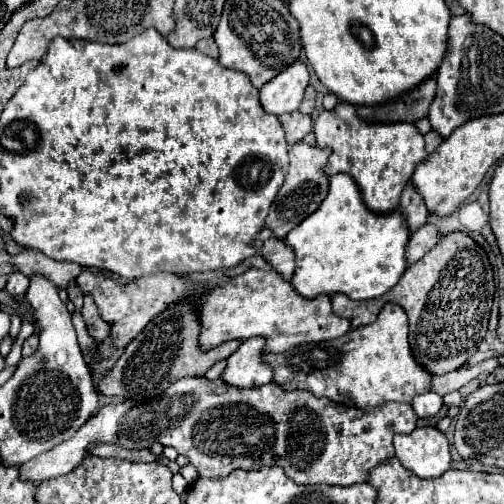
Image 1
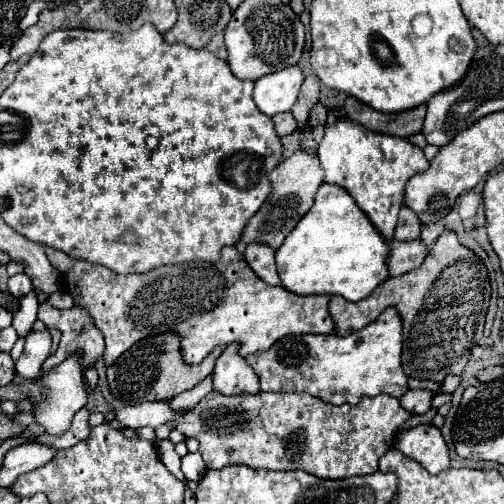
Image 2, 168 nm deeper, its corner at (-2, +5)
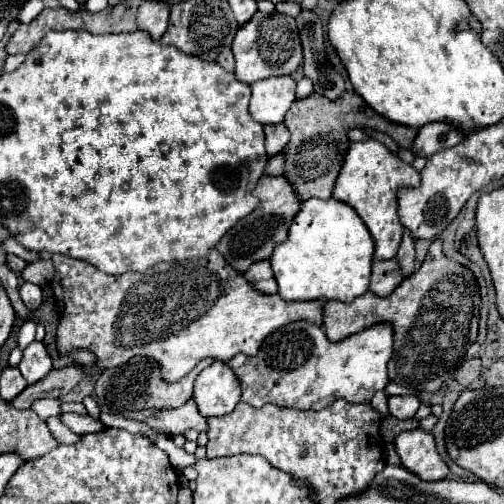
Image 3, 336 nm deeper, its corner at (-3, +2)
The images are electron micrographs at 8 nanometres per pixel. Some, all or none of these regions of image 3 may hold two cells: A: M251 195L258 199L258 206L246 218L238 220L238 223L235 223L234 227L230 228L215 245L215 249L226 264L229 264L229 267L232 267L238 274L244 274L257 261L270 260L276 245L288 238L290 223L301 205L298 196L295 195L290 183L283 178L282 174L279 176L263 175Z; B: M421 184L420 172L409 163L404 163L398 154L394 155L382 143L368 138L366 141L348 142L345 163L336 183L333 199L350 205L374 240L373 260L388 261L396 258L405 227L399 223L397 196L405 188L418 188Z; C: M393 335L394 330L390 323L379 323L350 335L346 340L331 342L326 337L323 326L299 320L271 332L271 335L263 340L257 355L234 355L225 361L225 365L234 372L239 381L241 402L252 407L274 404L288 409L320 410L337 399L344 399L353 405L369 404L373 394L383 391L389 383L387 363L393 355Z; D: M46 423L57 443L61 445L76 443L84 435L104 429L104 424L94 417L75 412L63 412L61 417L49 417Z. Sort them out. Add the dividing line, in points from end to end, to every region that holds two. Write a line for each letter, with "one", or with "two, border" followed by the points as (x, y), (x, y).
A: one
B: one
C: one
D: two, border (60, 417), (59, 419), (76, 434), (83, 435)

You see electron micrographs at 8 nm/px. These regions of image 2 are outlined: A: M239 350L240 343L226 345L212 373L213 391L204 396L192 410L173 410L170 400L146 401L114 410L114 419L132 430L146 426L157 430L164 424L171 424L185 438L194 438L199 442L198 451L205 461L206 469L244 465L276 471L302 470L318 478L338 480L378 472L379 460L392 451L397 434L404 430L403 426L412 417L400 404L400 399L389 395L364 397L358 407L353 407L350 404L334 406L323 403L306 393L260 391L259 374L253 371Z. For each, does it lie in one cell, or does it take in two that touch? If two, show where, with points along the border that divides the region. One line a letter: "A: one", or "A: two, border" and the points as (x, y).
A: two, border (213, 391), (220, 391), (226, 395), (232, 395), (237, 392), (260, 391)

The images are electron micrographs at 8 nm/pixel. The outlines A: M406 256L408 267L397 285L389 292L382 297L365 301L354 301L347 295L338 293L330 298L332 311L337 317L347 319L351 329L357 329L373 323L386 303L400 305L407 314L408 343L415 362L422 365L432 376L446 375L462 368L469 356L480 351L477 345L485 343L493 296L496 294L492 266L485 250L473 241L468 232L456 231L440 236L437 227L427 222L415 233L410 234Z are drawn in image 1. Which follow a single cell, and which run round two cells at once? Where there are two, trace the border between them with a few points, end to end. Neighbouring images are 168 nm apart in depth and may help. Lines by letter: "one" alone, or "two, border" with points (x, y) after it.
A: two, border (440, 236), (424, 255), (408, 265)

